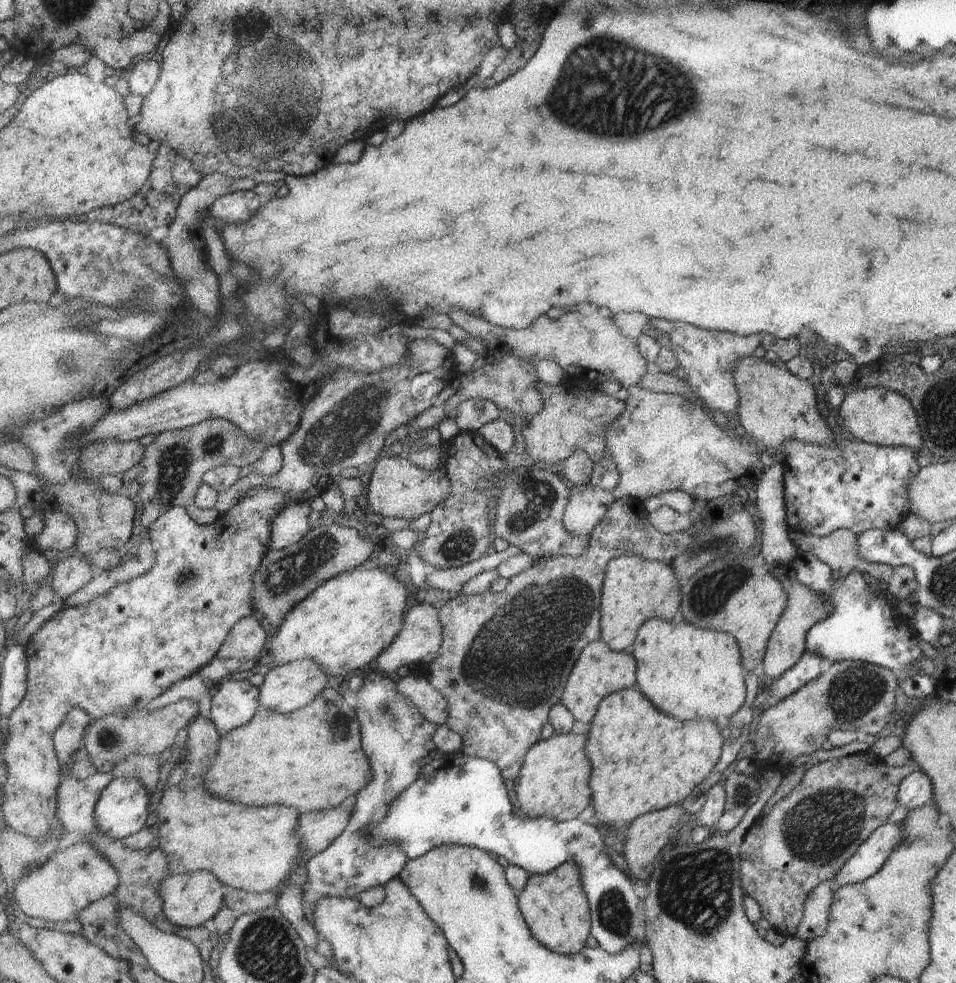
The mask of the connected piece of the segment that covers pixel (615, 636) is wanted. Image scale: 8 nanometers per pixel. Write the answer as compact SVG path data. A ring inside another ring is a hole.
M622 556L610 563L603 591L604 636L610 648L624 651L635 646L639 632L650 618L666 616L674 620L682 608L682 588L674 566L666 562L652 562L641 556Z

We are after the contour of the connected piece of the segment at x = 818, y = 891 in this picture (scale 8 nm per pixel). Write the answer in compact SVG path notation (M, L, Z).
M821 882L806 898L802 920L797 926L794 937L800 940L816 940L826 932L829 923L830 908L834 900L834 893L829 882Z

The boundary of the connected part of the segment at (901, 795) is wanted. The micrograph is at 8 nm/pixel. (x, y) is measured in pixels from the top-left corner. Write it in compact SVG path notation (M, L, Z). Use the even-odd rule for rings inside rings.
M916 770L902 780L896 800L898 806L904 806L910 811L924 806L932 796L930 779L922 771Z

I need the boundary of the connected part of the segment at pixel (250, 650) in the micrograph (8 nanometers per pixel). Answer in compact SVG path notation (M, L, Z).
M259 615L243 618L234 626L218 657L223 660L237 658L244 663L265 656L271 635L266 633L264 623L265 620Z

